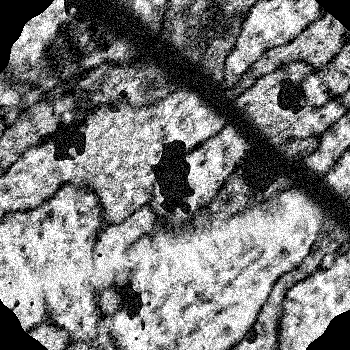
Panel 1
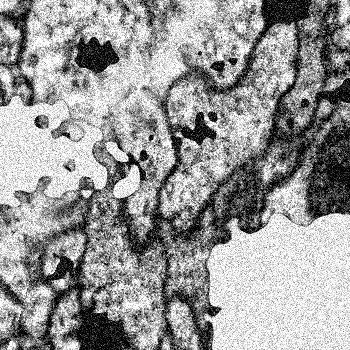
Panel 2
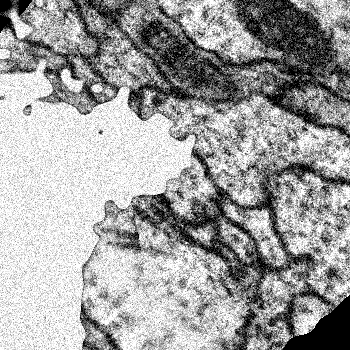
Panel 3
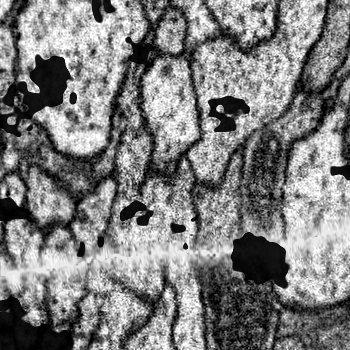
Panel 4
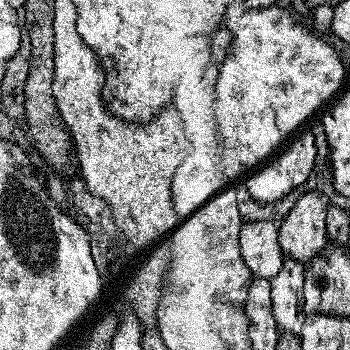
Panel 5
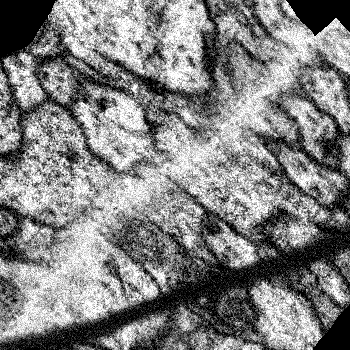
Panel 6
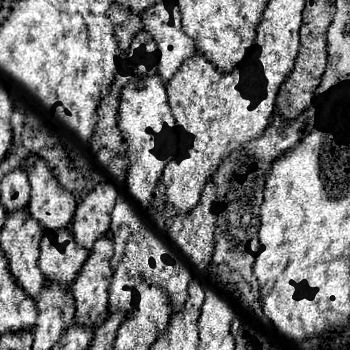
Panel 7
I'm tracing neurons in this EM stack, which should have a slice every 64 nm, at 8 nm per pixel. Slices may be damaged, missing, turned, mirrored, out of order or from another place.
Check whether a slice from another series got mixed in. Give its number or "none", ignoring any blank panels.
none

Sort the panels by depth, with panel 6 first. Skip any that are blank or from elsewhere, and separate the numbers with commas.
6, 4, 7, 2, 3, 1, 5

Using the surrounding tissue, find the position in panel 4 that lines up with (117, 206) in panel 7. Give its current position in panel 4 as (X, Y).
(114, 218)

